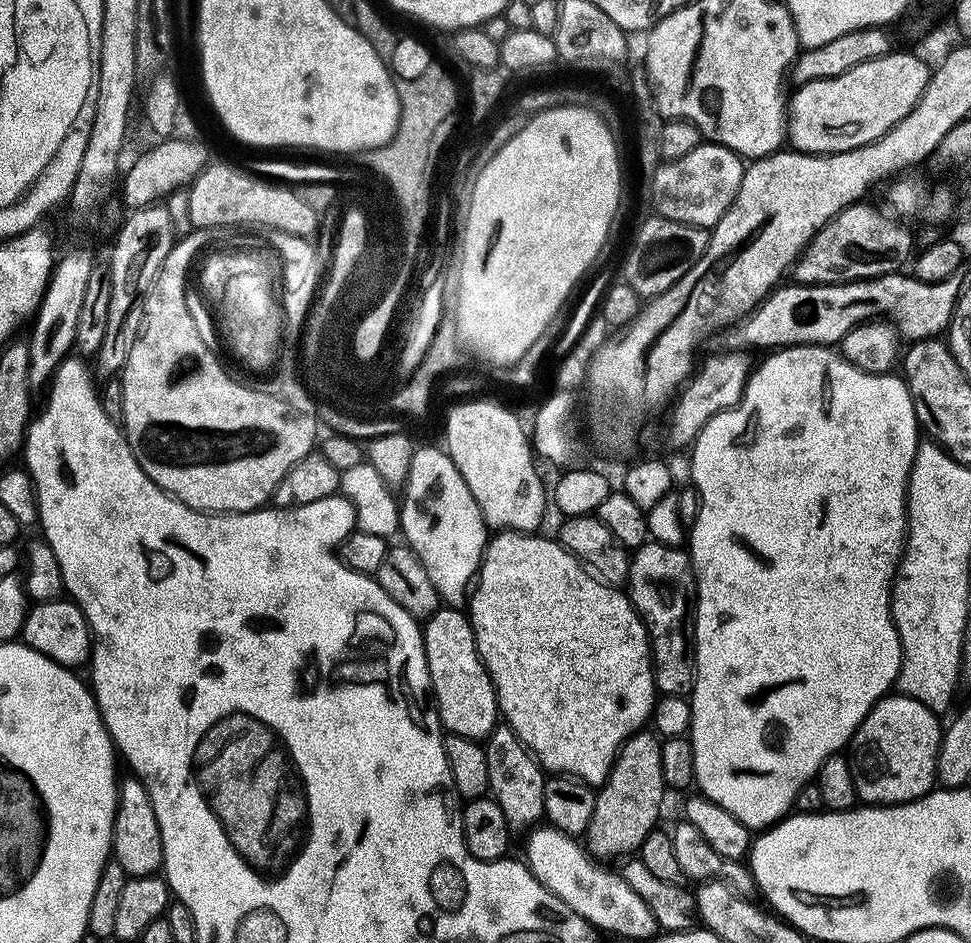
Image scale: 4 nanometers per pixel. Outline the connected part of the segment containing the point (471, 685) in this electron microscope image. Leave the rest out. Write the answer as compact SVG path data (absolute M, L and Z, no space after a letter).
M441 607L422 628L424 653L432 679L431 695L445 733L486 742L501 723L496 687L478 654L478 642L467 611Z

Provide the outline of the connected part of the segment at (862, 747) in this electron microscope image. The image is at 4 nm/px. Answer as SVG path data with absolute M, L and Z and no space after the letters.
M889 694L870 710L850 745L850 763L860 800L868 806L913 804L937 787L938 754L944 741L941 717L922 702Z

